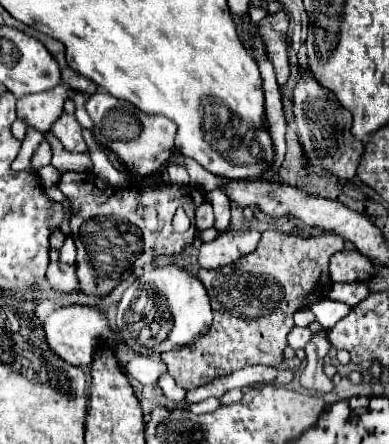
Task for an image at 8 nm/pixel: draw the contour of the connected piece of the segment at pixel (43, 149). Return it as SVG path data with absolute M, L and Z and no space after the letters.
M42 140L42 144L38 146L36 154L32 156L32 166L34 168L42 168L42 166L48 166L50 164L50 158L52 158L52 148L46 140Z

